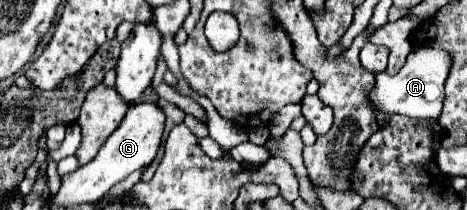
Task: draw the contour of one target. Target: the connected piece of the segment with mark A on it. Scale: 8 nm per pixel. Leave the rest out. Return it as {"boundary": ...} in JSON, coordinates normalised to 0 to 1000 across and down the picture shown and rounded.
{"boundary":[[[897,219],[880,238],[867,314],[833,362],[824,343],[803,362],[803,410],[790,429],[790,495],[829,552],[859,543],[889,571],[940,571],[949,524],[949,410],[966,324],[966,276],[953,238],[936,238],[923,219]]]}

